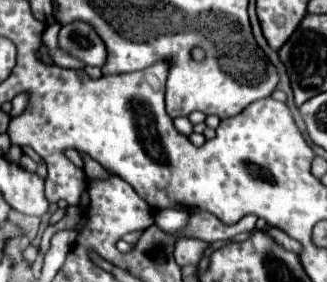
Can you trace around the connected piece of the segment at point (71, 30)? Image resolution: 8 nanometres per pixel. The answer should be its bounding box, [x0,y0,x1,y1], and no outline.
[59,21,107,67]

